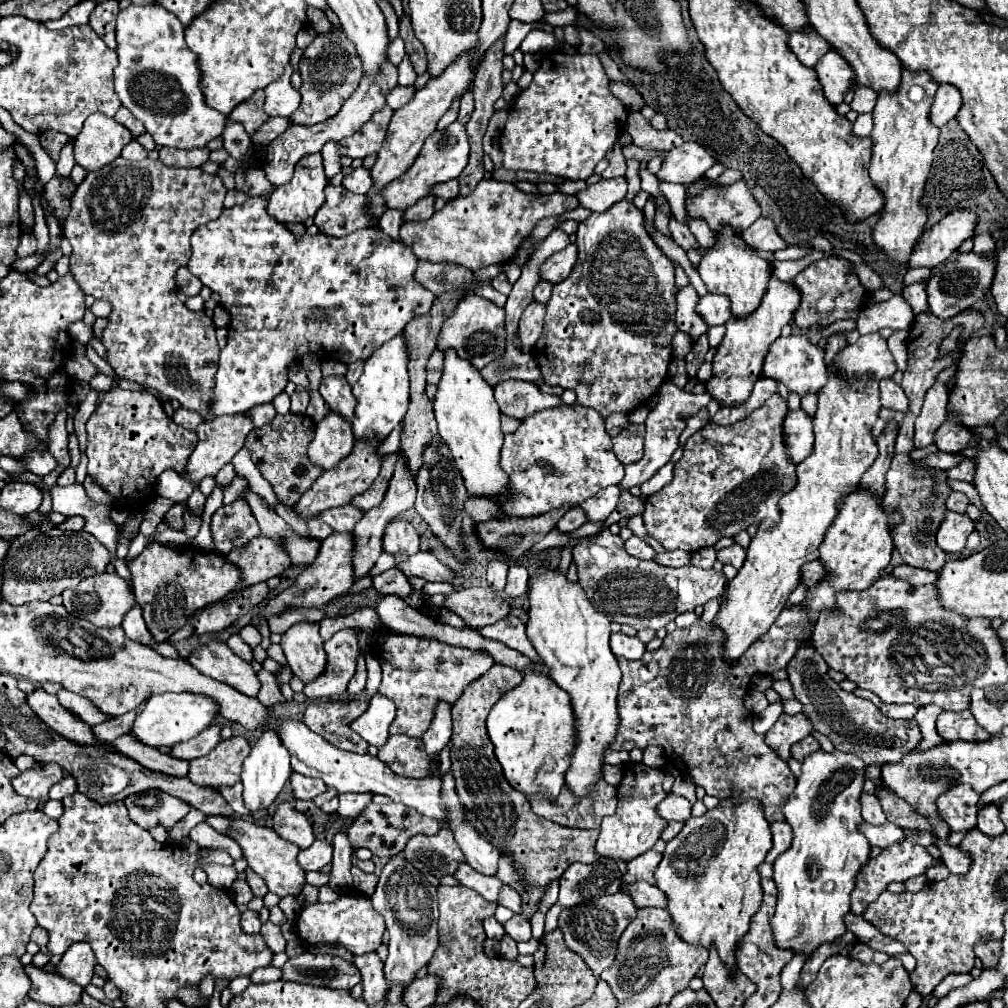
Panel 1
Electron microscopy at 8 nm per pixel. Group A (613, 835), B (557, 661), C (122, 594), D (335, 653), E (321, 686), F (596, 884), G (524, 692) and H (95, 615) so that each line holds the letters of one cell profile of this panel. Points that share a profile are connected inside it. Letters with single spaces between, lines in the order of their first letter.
A
B
C H
D E
F
G

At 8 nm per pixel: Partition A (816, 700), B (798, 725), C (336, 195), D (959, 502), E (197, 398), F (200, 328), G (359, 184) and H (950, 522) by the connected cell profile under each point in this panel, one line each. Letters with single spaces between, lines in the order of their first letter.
A
B
C
D
E F
G
H

